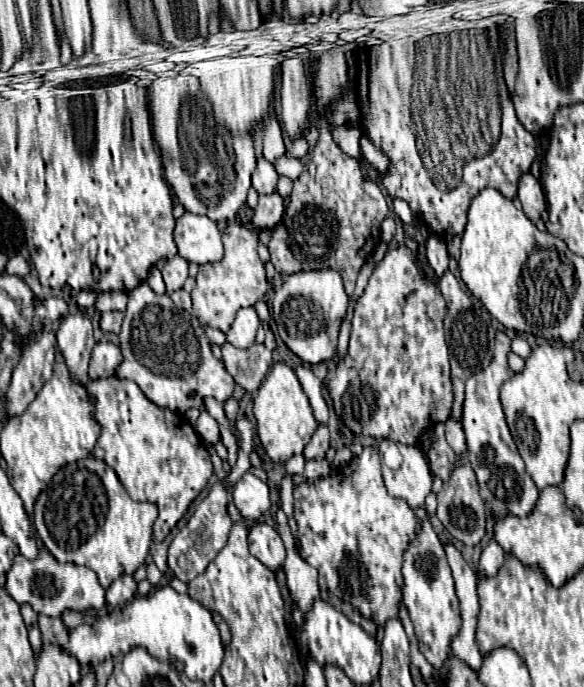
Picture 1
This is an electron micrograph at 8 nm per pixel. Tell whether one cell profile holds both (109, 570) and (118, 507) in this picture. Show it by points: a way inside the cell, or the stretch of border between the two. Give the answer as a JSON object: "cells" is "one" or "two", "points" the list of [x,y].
{"cells":"one","points":[[114,539]]}

